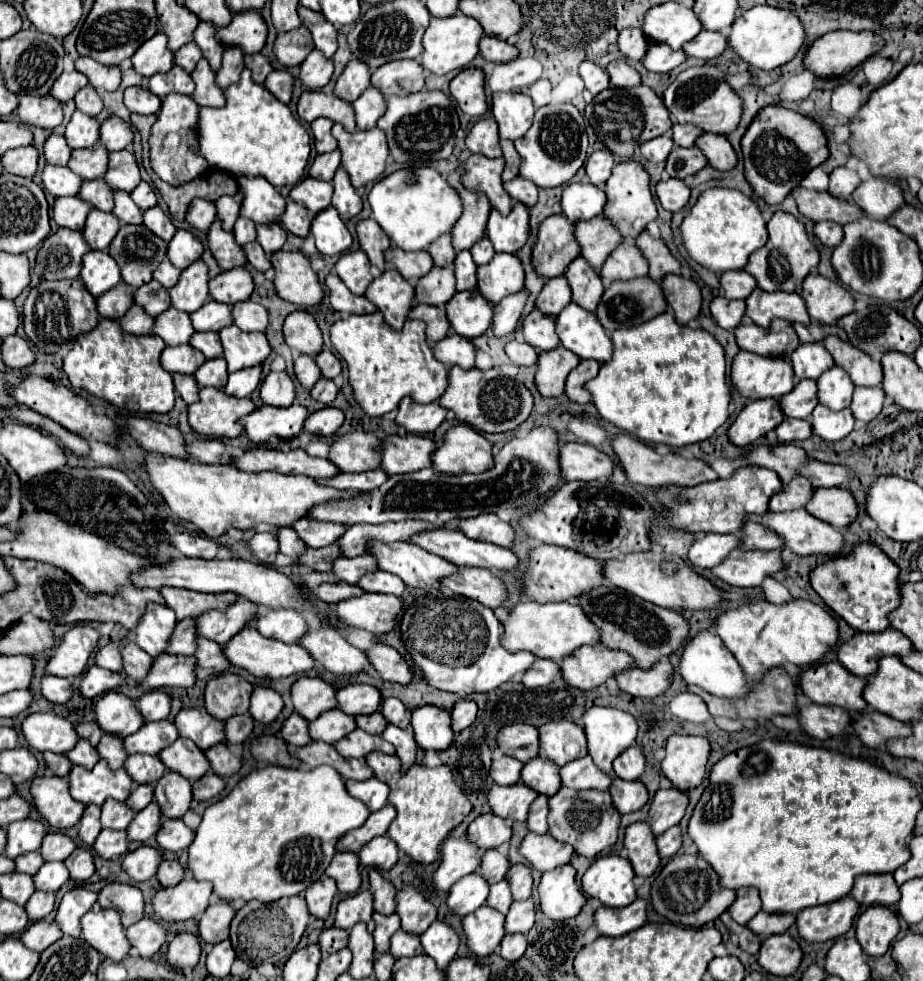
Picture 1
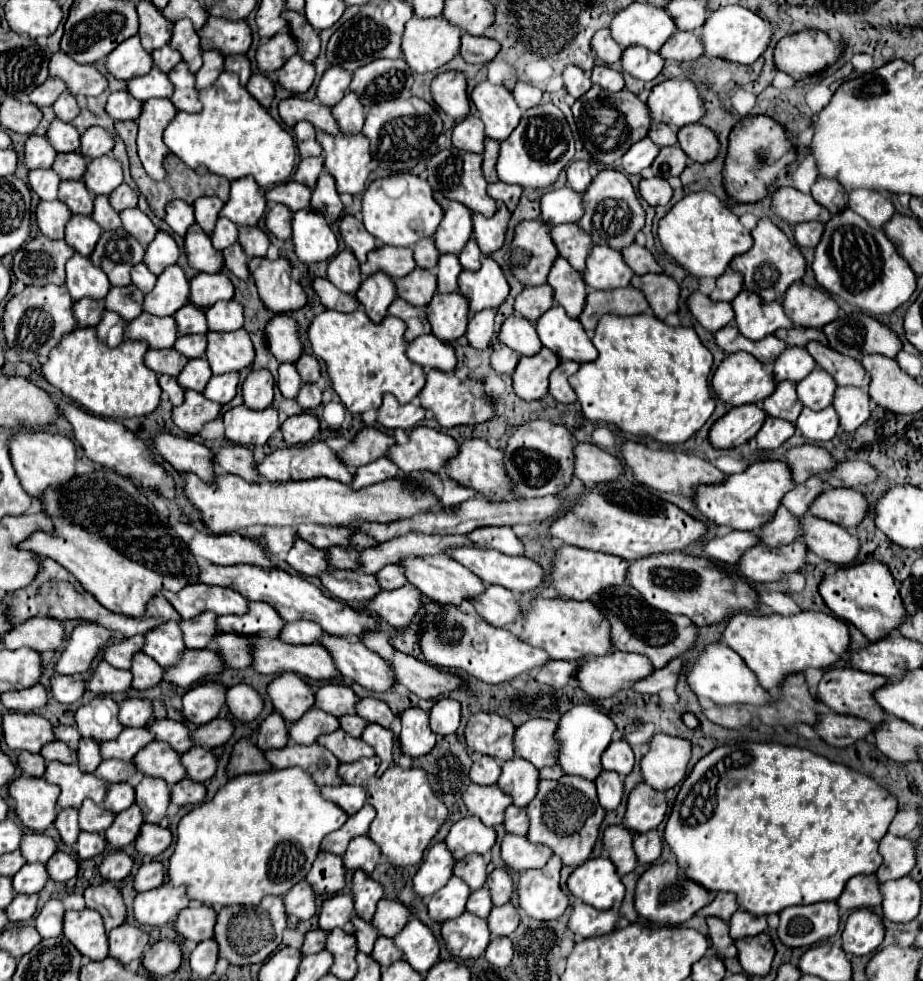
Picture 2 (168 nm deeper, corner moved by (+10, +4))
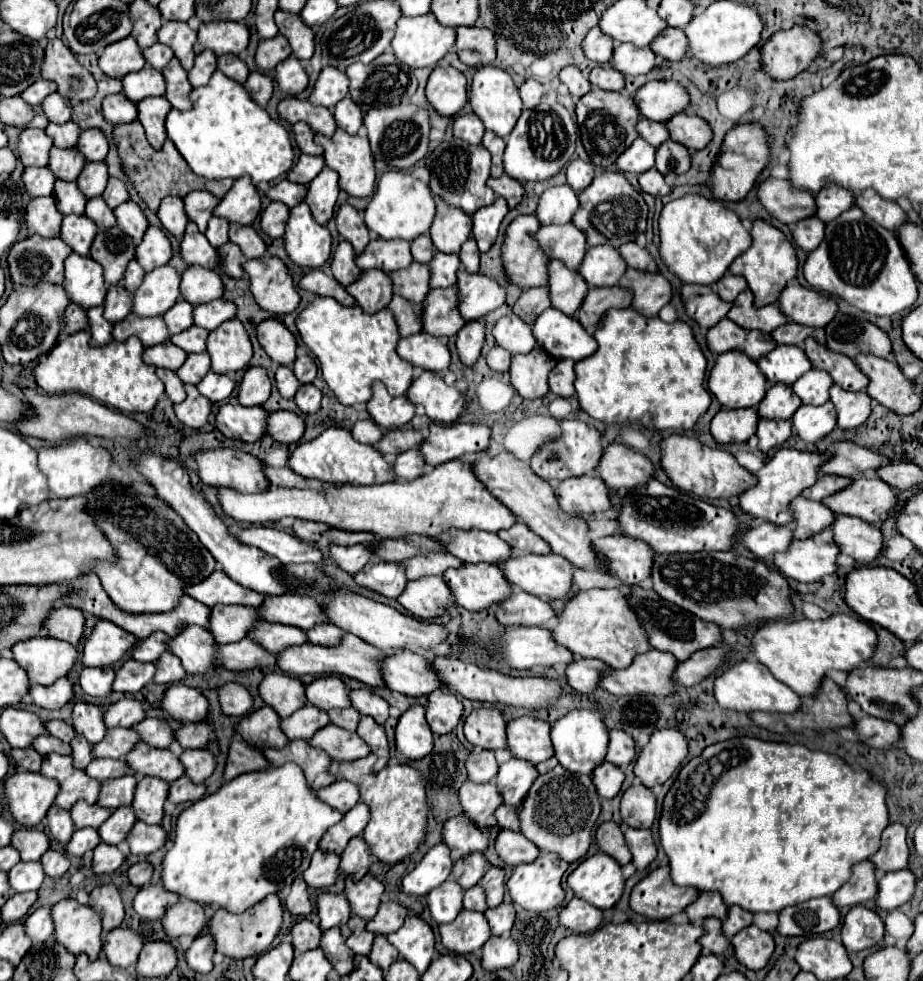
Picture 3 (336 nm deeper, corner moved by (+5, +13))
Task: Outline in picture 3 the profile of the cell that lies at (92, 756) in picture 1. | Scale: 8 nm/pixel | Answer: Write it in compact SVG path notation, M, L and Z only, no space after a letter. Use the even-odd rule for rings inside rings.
M49 733L37 737L33 741L33 747L41 753L41 755L49 755L49 753L59 753L59 755L71 755L71 745L59 741L57 737L51 737Z

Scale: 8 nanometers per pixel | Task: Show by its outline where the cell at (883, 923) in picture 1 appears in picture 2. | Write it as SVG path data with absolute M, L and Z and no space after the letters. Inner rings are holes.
M868 908L854 910L842 932L842 948L846 954L866 956L872 954L884 940L884 926L880 924L880 916L876 916Z

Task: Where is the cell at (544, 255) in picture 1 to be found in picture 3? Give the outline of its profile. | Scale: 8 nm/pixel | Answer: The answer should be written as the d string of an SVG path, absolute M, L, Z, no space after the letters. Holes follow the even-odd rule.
M519 215L509 225L503 241L503 267L521 289L547 285L549 257L535 241L539 227L541 223L535 215Z

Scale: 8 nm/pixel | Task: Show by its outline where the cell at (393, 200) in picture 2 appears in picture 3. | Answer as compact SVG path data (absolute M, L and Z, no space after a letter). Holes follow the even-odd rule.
M387 171L381 175L377 189L365 209L367 227L381 239L405 239L413 241L419 235L429 233L435 217L435 201L427 183L415 179L407 171Z

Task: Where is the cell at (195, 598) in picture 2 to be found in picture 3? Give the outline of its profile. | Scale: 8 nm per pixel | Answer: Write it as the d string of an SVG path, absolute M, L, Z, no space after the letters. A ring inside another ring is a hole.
M215 571L215 573L211 573L211 577L203 579L197 585L189 585L183 591L185 591L185 595L193 597L195 601L199 601L207 607L213 607L217 603L257 607L263 603L261 593L253 593L253 589L247 589L247 587L235 583L223 571Z

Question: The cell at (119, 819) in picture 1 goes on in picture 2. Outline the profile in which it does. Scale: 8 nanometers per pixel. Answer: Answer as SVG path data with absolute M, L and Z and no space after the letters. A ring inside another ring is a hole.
M82 802L78 814L80 814L78 816L80 818L80 830L84 830L84 832L102 834L114 820L114 814L110 814L108 810L102 810L102 806L92 804L92 802Z

